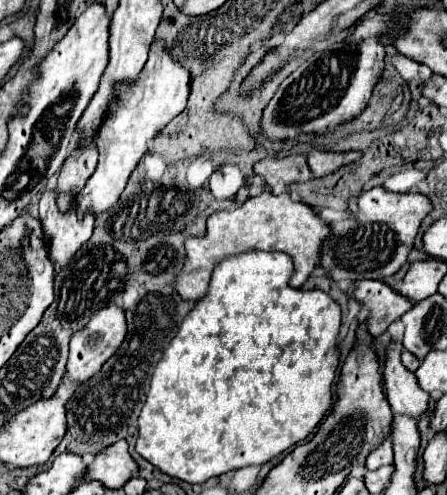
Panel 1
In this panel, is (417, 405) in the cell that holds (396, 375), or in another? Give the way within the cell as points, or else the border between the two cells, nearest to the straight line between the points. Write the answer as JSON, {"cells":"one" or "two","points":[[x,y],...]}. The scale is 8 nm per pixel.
{"cells":"one","points":[[406,391]]}

